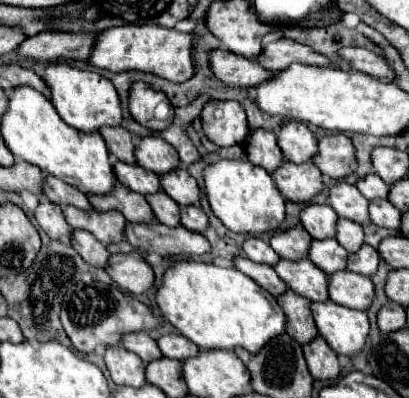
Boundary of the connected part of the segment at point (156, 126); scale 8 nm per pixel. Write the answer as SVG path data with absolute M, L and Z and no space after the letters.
M136 82L130 88L130 114L138 124L154 132L166 130L174 120L174 108L166 94L144 82Z

